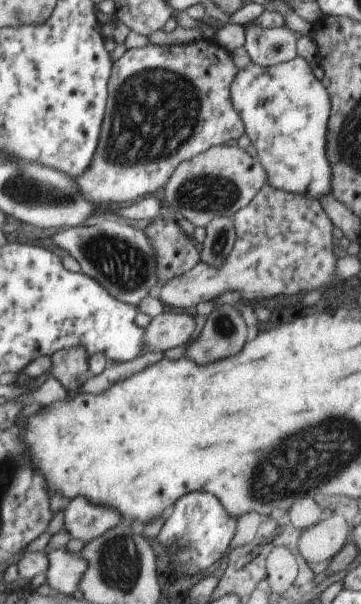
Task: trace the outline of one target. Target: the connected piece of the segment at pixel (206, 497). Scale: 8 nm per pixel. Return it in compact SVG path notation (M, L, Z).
M190 492L181 497L173 506L172 513L164 520L157 534L157 539L162 546L166 547L170 556L174 556L172 552L176 550L174 544L180 540L180 558L174 560L173 565L176 568L176 564L180 564L181 576L190 577L196 572L210 568L226 552L228 542L234 536L236 518L226 514L218 498L214 498L208 492Z

